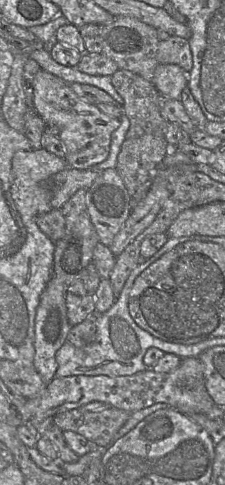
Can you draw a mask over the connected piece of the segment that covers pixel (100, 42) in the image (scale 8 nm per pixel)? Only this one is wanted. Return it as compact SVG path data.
M114 17L108 24L84 24L78 27L88 53L105 55L111 58L119 69L132 71L150 82L158 65L176 64L187 74L192 70L193 57L188 39L171 36L167 40L162 40L157 29L136 18Z

